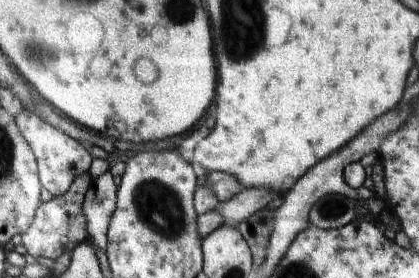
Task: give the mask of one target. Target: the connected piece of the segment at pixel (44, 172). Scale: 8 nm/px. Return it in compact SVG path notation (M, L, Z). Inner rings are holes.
M22 108L20 113L16 115L17 127L21 130L21 134L25 136L26 141L33 148L37 161L37 174L41 186L48 189L53 197L64 195L70 189L74 181L72 171L76 169L76 163L82 163L82 169L88 172L90 165L90 153L84 149L82 143L74 141L74 139L61 130L54 128L52 125L44 122L38 115L31 112L28 108Z

